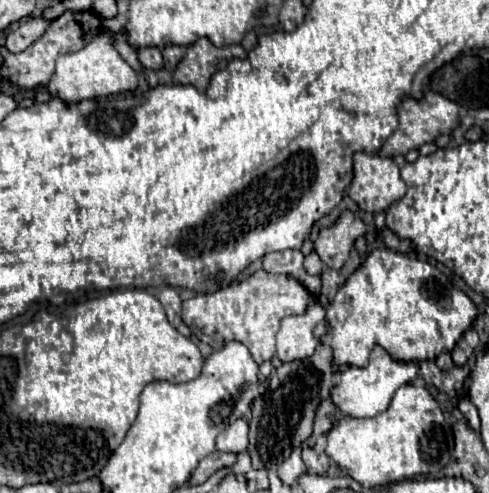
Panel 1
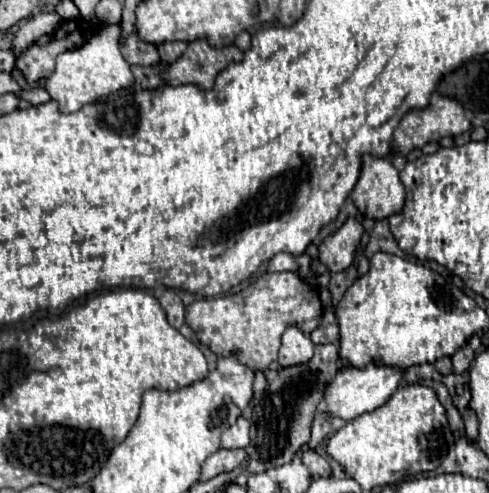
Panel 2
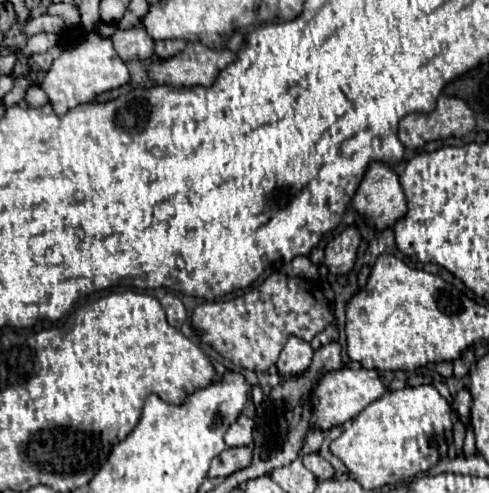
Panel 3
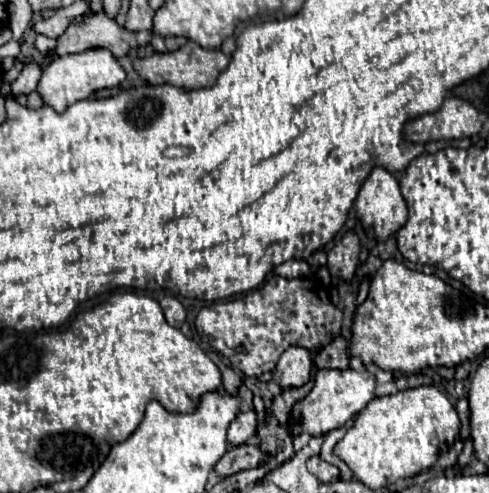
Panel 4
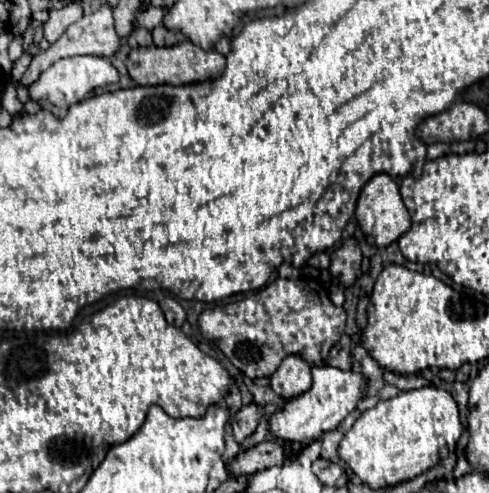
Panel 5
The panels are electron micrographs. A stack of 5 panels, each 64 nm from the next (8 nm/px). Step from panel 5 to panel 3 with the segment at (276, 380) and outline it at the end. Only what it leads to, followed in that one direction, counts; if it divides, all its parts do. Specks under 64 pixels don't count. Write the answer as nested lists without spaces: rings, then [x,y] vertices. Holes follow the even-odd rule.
[[[288,336],[288,342],[282,348],[280,358],[276,362],[280,376],[286,378],[286,376],[294,376],[294,374],[304,372],[312,360],[312,352],[314,350],[308,342],[300,340],[298,336]]]

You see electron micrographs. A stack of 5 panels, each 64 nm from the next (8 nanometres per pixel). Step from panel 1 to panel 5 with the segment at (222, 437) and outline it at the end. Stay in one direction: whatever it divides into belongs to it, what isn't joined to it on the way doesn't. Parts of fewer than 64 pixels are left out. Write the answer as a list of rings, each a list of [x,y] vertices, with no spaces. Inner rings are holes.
[[[254,402],[240,408],[232,418],[232,436],[234,436],[234,440],[238,444],[242,444],[248,436],[254,434],[258,422],[260,422],[260,410]]]

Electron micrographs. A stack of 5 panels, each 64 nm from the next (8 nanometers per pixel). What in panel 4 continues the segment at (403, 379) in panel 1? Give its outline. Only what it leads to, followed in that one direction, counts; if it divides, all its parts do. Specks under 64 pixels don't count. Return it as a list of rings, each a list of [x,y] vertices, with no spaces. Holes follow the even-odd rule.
[[[352,368],[346,370],[318,370],[316,384],[312,392],[296,404],[292,416],[296,420],[294,434],[308,432],[310,436],[322,436],[334,428],[344,426],[354,414],[358,414],[370,400],[376,398],[376,378],[368,370],[356,372]],[[300,418],[300,422],[298,422]]]

